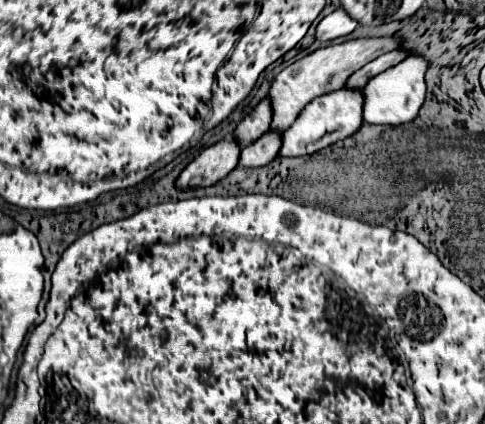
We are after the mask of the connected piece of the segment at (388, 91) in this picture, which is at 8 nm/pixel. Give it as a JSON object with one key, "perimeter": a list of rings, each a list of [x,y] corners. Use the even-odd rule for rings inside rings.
{"perimeter":[[[409,56],[405,62],[399,62],[397,66],[391,66],[389,70],[373,76],[369,84],[365,86],[365,106],[363,106],[363,118],[369,124],[389,124],[399,126],[411,122],[419,108],[425,102],[425,72],[429,68],[429,62],[423,56]]]}

